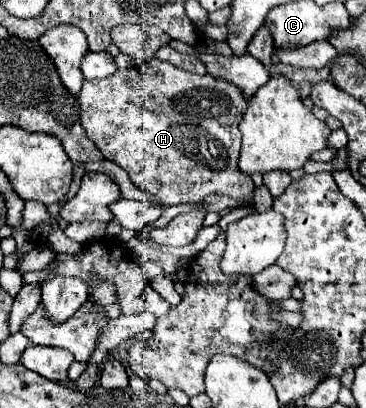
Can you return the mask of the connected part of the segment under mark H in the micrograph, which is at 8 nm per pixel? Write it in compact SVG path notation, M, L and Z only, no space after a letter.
M154 57L142 65L118 69L108 79L84 81L78 101L80 123L88 139L96 143L108 161L120 165L142 191L156 195L160 205L192 205L208 195L228 195L236 201L252 203L256 189L252 177L238 171L238 123L248 107L248 99L238 85L210 75L196 75Z

